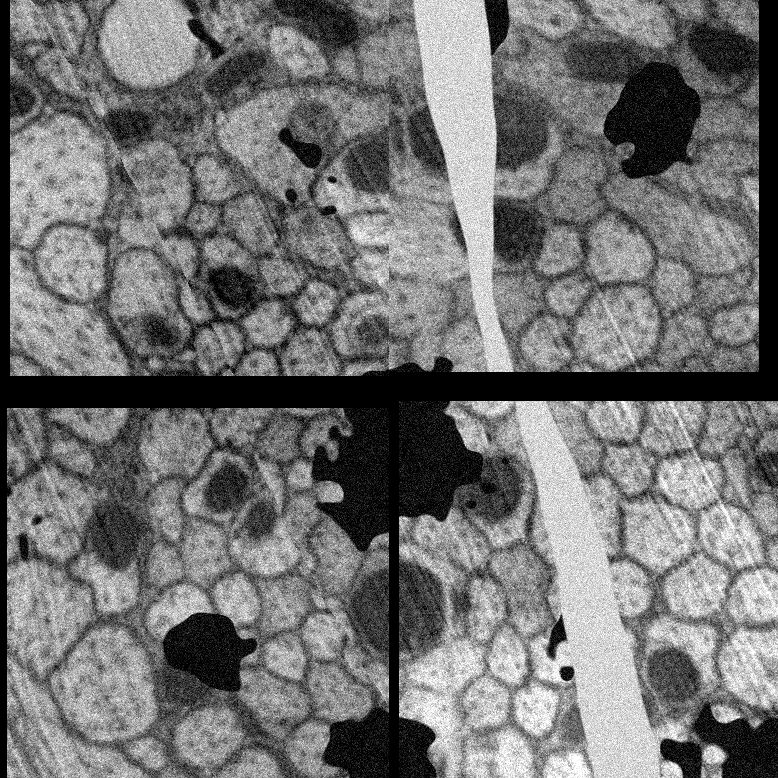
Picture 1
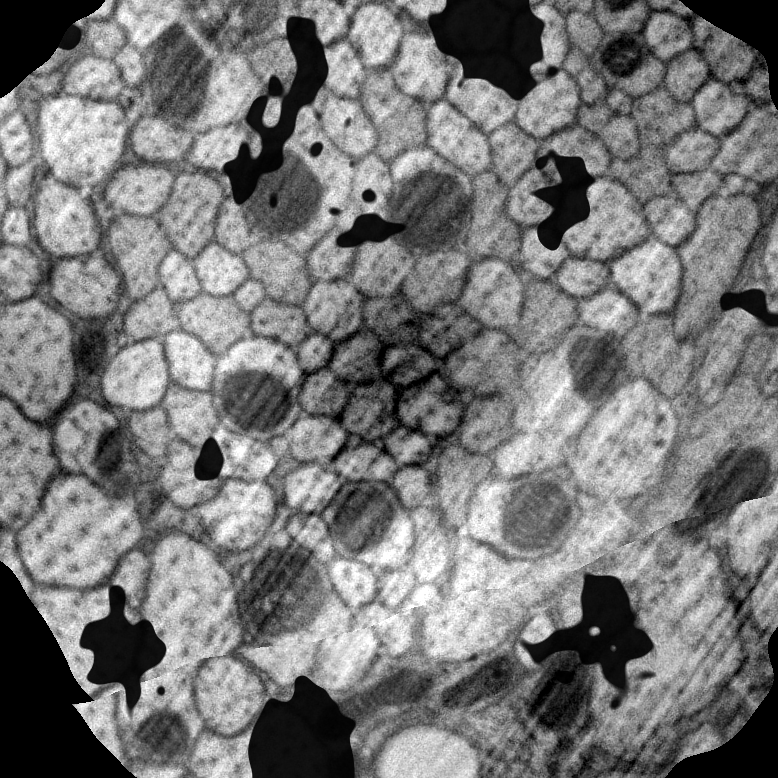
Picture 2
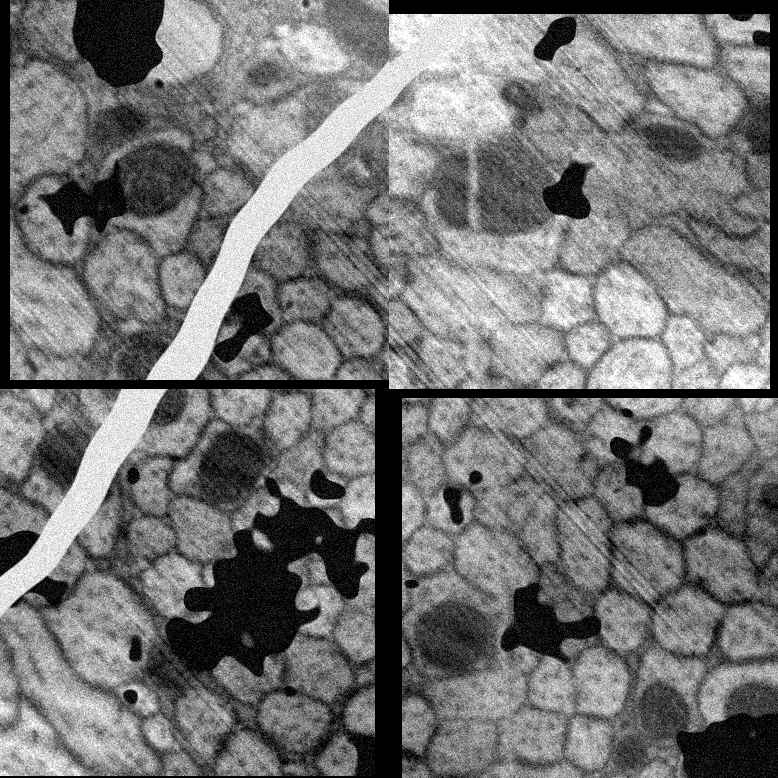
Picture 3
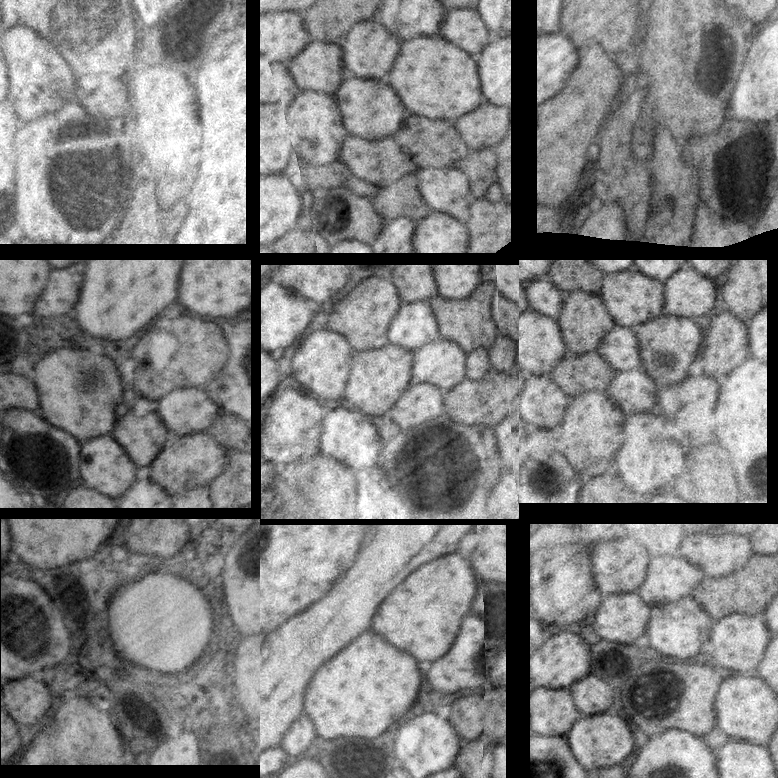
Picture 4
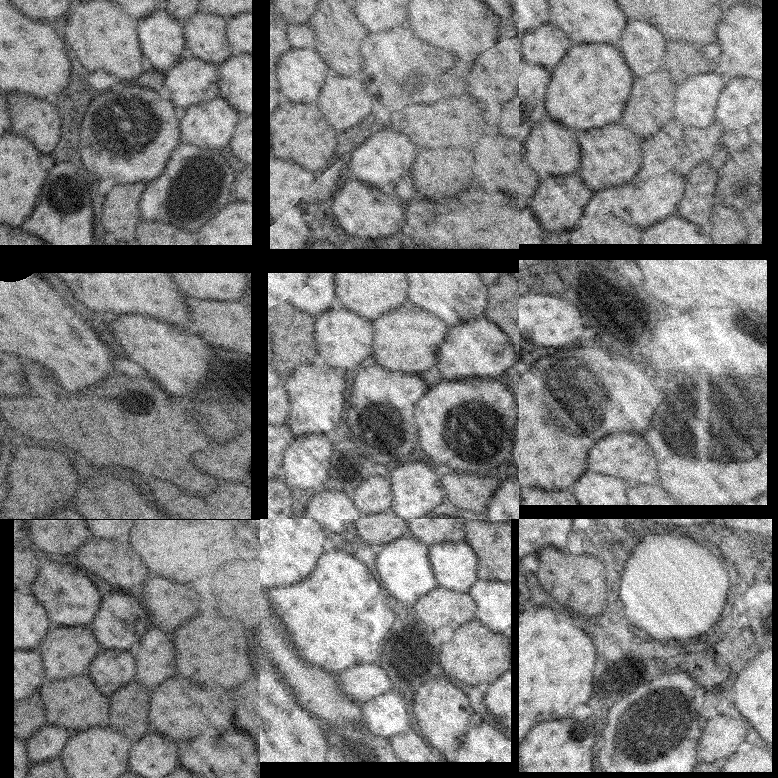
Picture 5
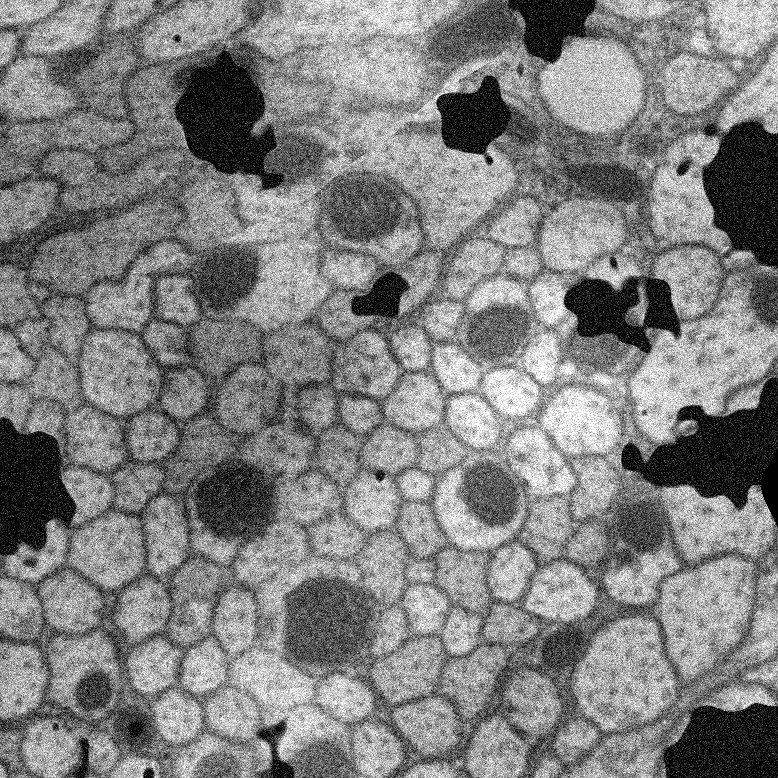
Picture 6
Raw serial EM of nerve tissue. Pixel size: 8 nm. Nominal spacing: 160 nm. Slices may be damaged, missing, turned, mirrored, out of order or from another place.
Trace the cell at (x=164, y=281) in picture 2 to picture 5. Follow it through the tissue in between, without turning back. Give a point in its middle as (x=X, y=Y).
(x=497, y=604)

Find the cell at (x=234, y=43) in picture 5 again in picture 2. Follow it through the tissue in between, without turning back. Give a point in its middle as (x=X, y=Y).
(x=411, y=484)

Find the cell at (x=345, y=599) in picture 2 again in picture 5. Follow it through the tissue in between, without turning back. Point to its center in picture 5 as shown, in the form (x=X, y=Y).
(x=161, y=39)

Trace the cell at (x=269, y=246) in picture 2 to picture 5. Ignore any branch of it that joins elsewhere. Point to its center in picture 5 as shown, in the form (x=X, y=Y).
(x=337, y=35)

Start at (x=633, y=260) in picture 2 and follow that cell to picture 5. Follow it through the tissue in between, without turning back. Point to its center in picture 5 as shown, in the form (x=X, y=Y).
(x=584, y=7)

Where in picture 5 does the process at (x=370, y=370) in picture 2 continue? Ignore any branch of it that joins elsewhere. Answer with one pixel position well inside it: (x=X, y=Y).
(x=74, y=703)

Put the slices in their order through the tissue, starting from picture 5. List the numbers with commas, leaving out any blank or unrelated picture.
5, 3, 4, 1, 6, 2

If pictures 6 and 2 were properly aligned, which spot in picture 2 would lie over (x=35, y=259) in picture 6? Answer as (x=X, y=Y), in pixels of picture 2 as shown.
(x=753, y=209)

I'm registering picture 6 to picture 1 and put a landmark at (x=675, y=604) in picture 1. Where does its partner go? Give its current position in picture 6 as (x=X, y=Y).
(x=100, y=617)

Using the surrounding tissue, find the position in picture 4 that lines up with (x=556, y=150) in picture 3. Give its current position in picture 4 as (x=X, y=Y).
(x=138, y=219)

